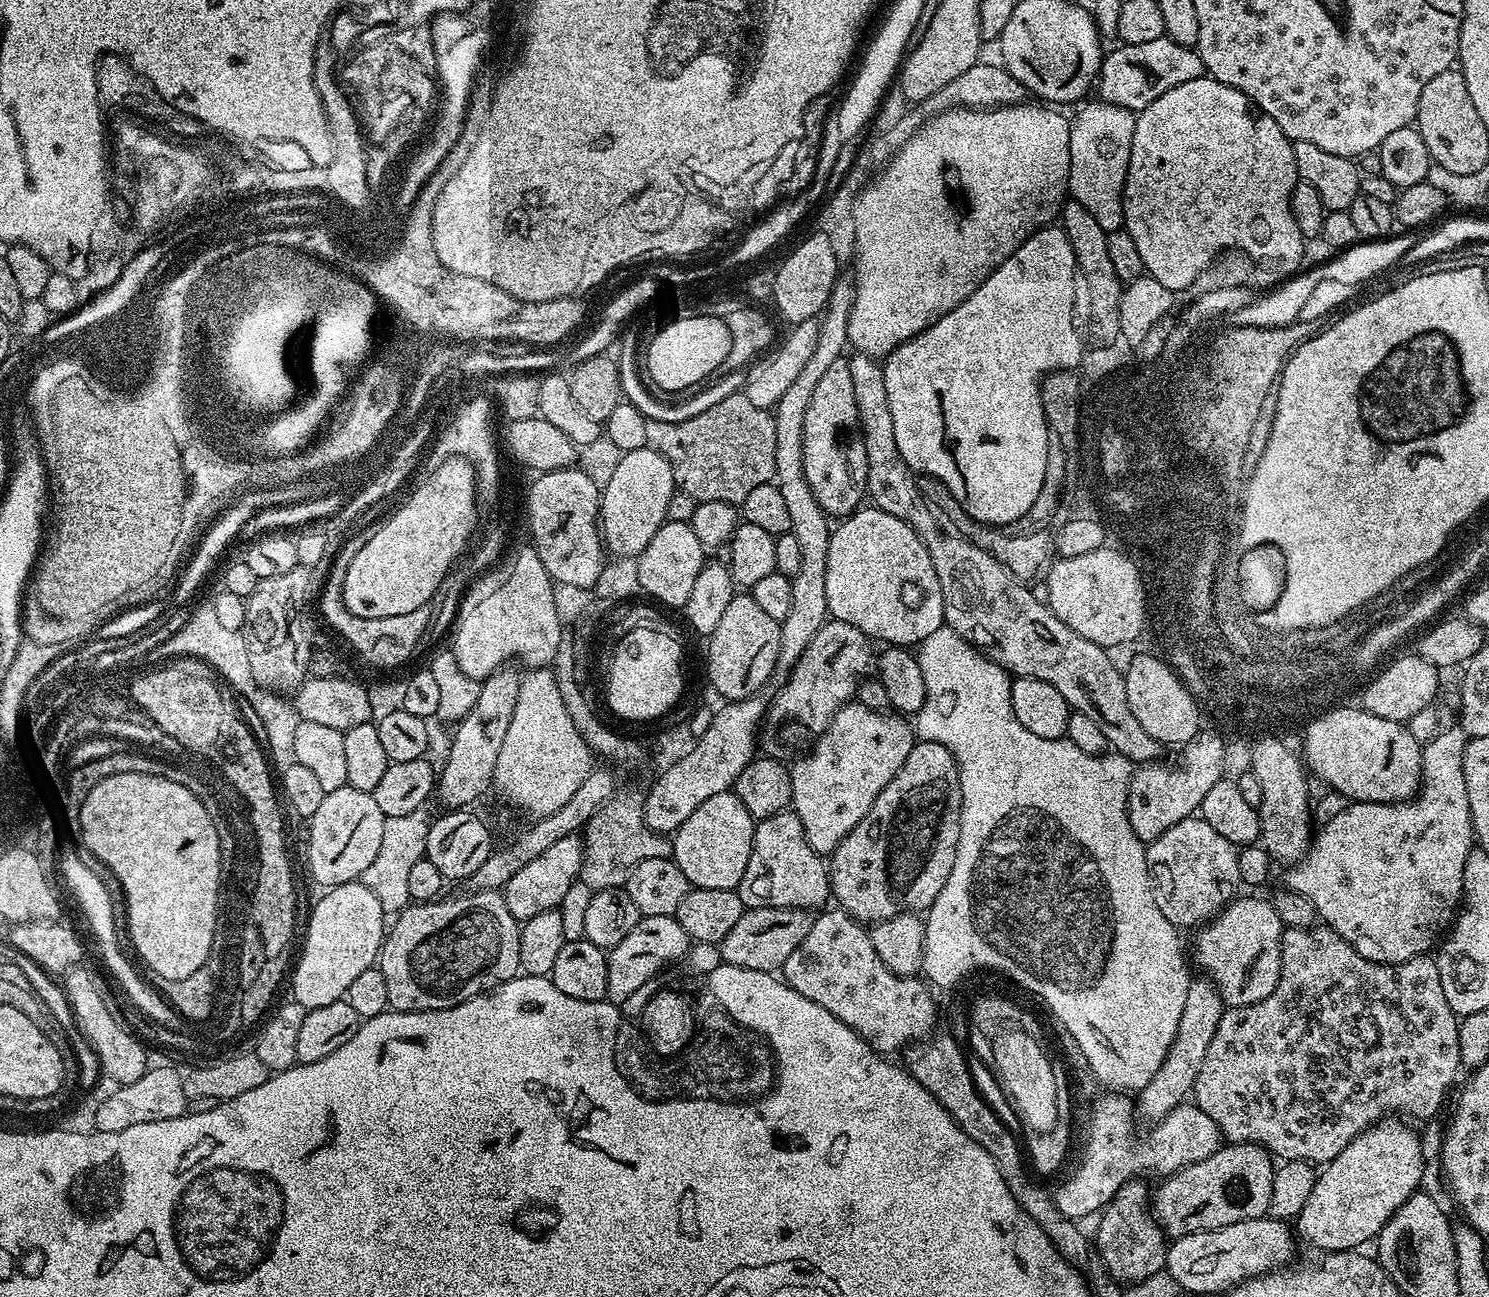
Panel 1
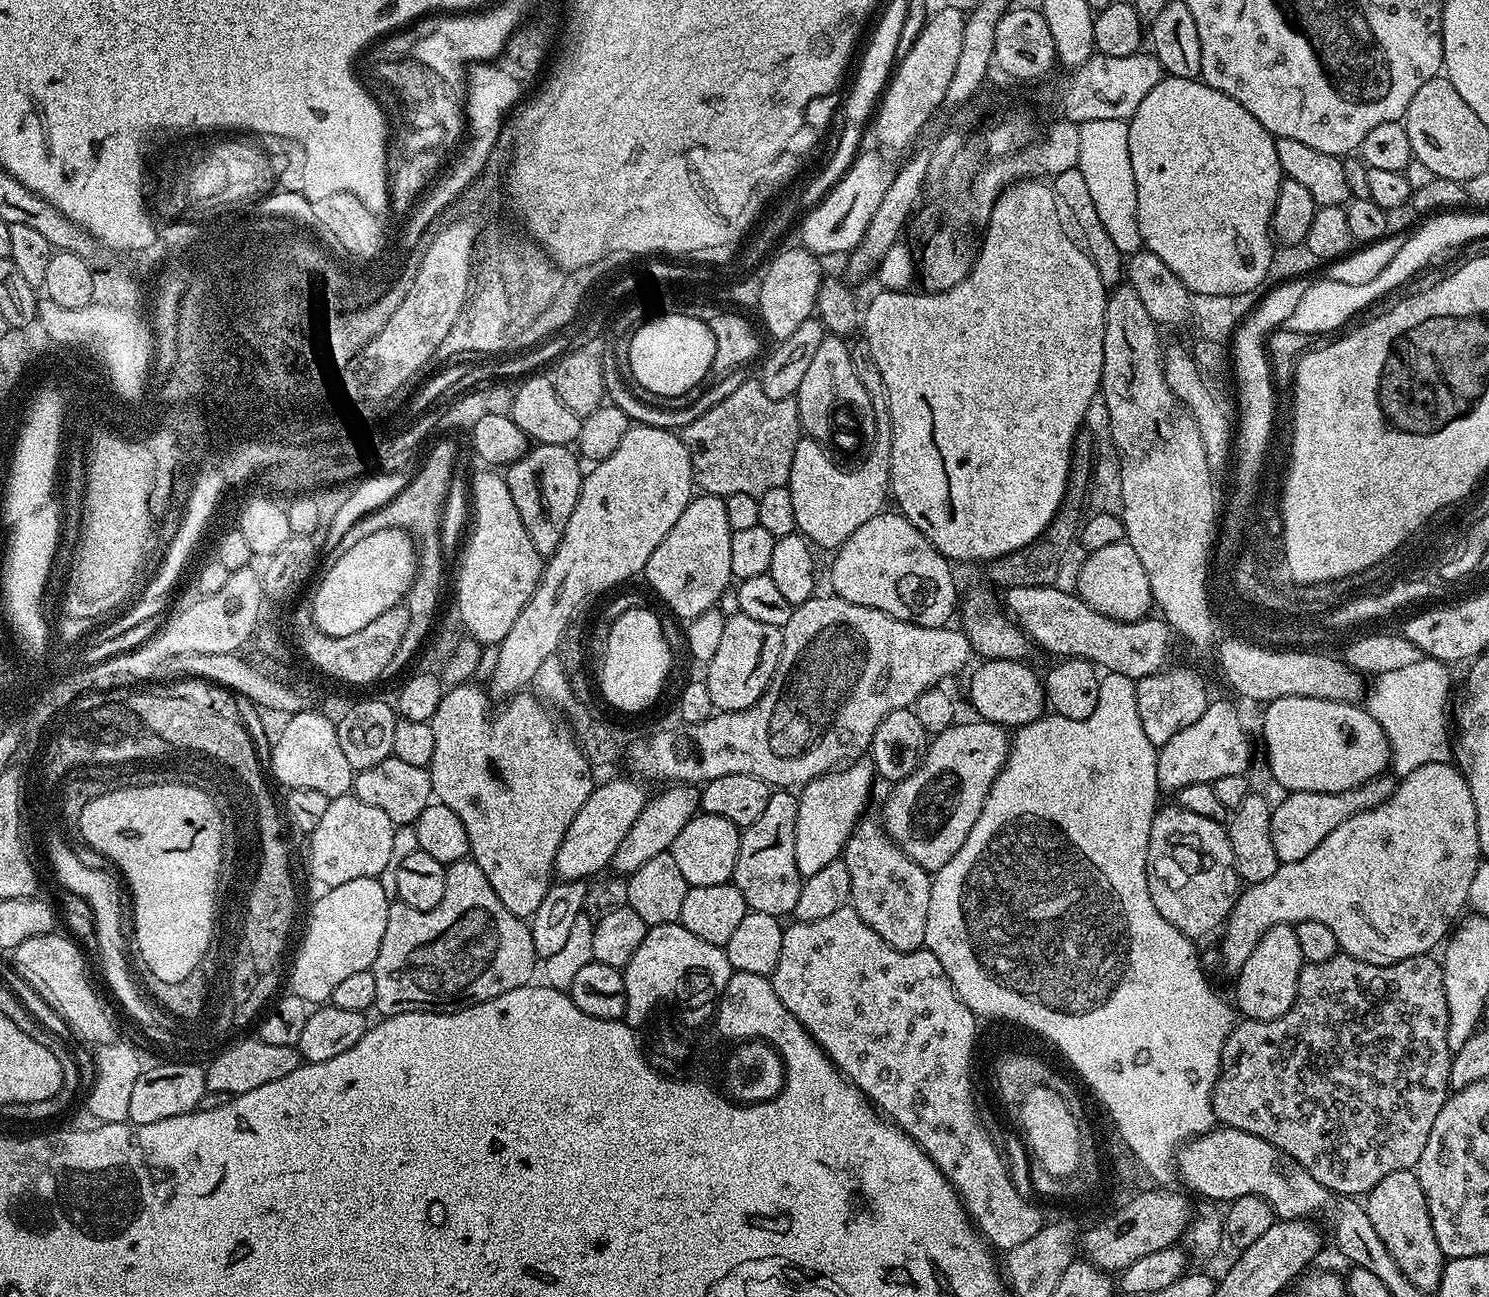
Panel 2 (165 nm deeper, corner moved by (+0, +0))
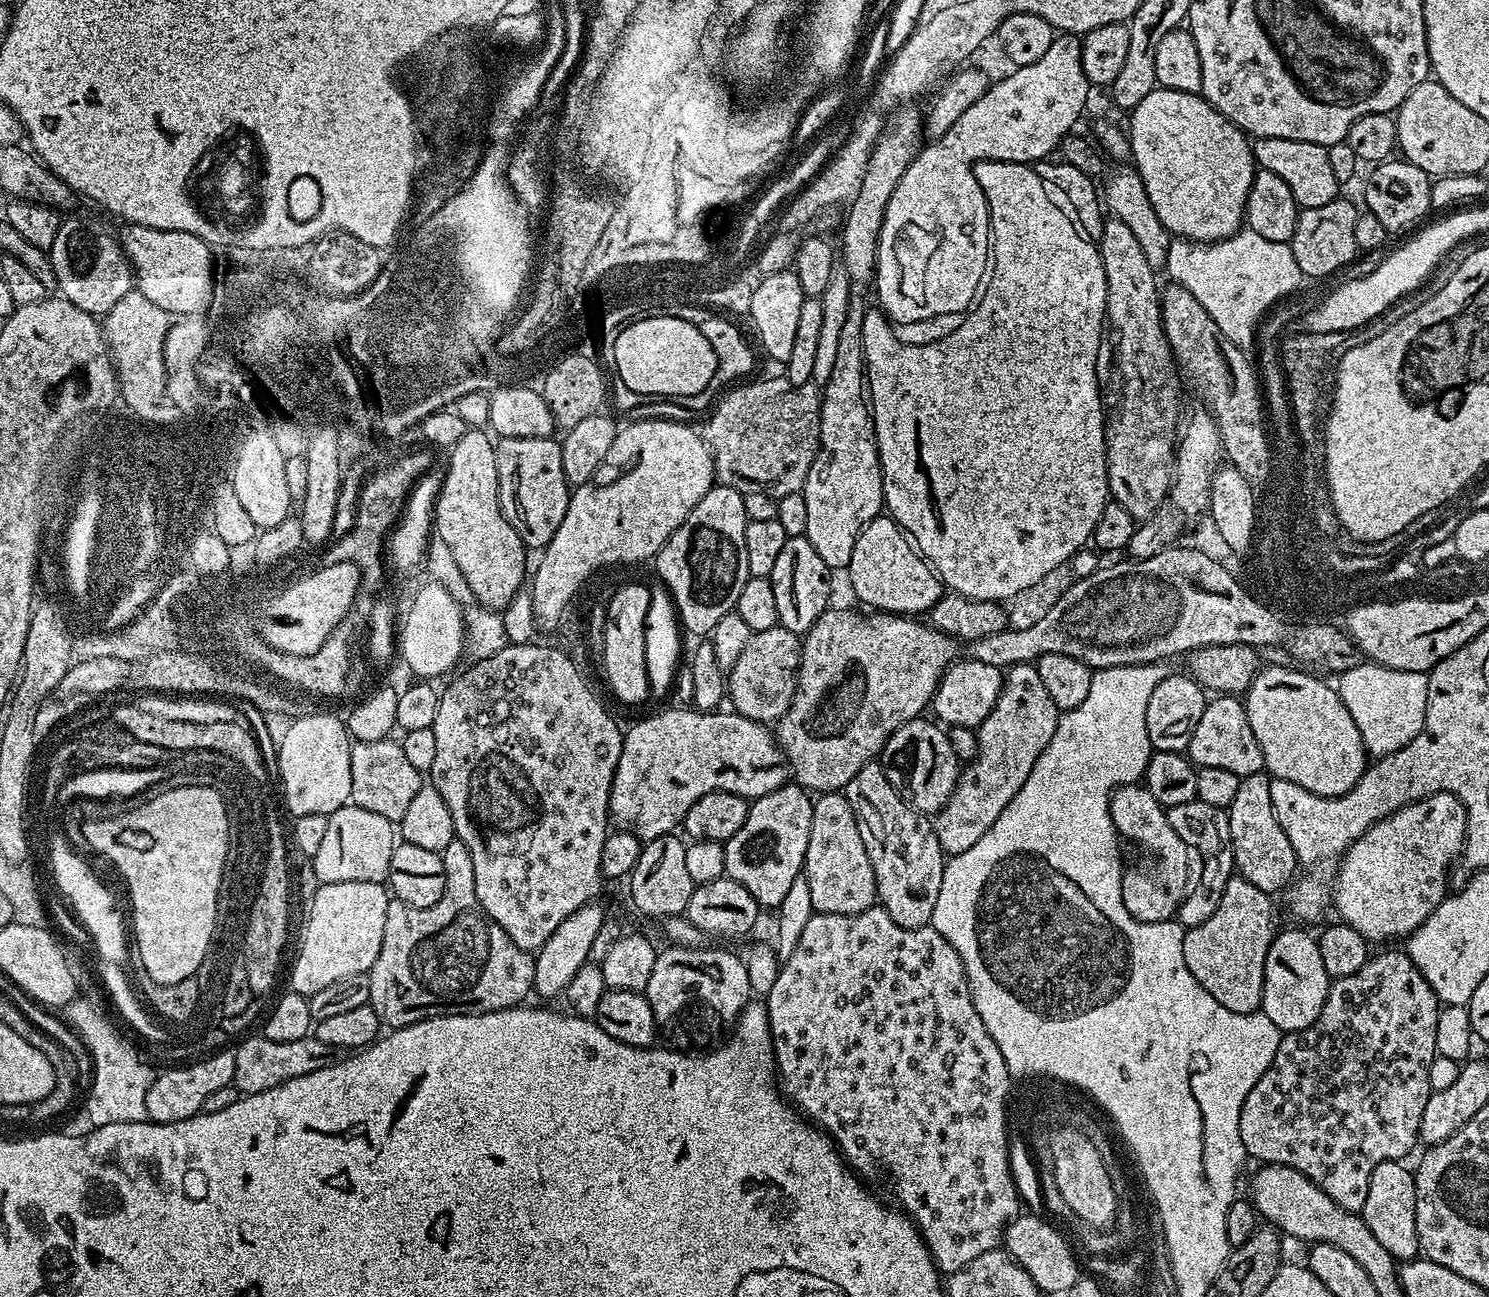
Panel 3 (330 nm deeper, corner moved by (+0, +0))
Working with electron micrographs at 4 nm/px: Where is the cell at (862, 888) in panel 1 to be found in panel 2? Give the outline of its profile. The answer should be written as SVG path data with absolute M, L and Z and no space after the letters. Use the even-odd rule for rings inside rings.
M972 718L969 724L960 723L953 722L946 730L931 737L918 770L914 770L914 774L910 774L905 780L899 781L884 804L884 829L910 859L918 862L918 866L922 866L930 874L935 874L939 868L946 866L946 862L950 862L950 858L954 858L954 854L962 850L966 834L970 834L974 822L978 822L978 814L982 814L982 806L998 774L1003 770L1004 763L1008 761L1009 729L979 718Z

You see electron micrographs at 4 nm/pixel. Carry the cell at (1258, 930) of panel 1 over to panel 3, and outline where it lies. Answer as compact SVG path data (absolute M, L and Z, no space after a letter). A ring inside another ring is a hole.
M1288 928L1285 932L1284 929L1277 931L1270 942L1270 950L1266 950L1266 970L1260 1007L1266 1018L1270 1018L1270 1022L1274 1022L1274 1026L1280 1028L1281 1033L1300 1032L1316 1021L1326 1002L1329 983L1330 977L1326 974L1326 966L1322 966L1322 950L1316 936L1311 936L1300 928Z

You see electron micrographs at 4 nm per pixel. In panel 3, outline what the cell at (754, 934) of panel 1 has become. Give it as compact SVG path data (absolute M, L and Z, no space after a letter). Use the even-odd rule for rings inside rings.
M843 791L822 792L815 797L802 875L810 886L816 912L858 914L877 903L874 866L870 866L854 810L850 810L850 802Z

